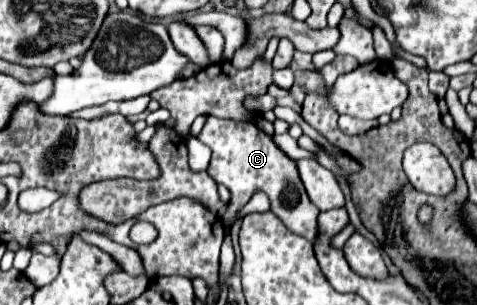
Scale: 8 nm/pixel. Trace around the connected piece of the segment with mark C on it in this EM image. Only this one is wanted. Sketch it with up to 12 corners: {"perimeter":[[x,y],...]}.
{"perimeter":[[208,118],[208,174],[232,192],[222,216],[260,188],[272,212],[314,242],[320,210],[296,164],[250,122]]}

